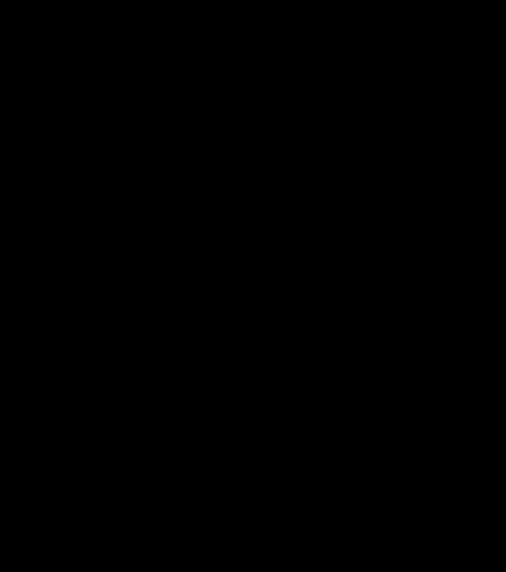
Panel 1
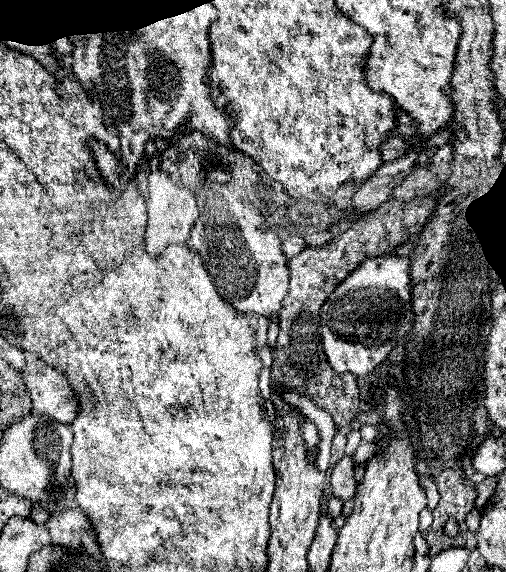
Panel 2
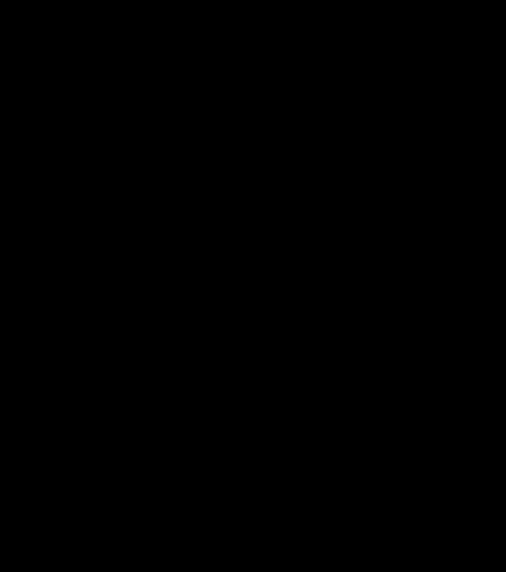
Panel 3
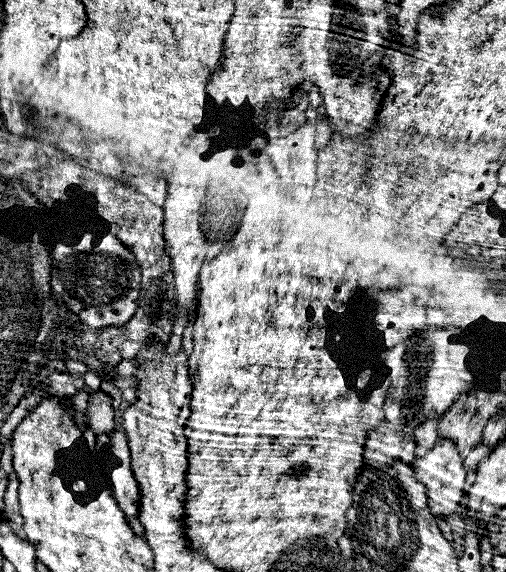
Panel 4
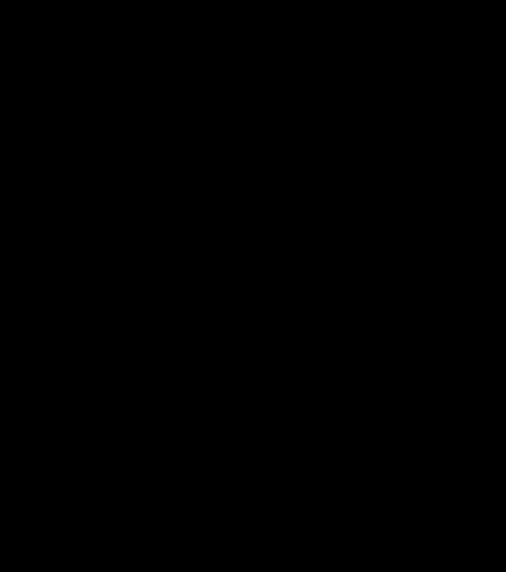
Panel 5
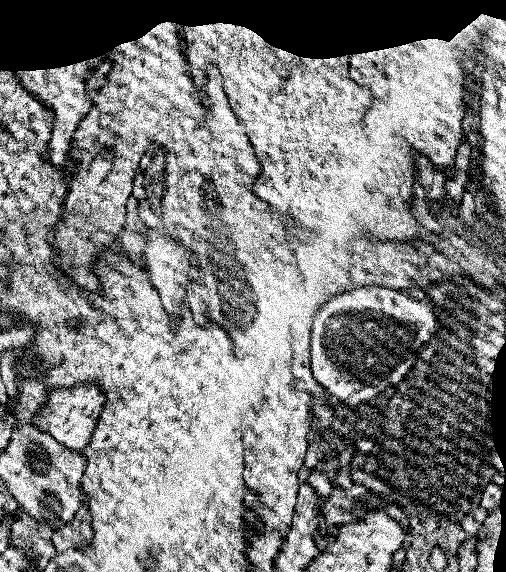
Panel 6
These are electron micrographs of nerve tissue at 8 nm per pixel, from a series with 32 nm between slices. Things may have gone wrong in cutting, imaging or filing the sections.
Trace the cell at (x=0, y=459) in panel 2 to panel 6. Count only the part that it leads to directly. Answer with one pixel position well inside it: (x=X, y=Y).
(x=45, y=479)

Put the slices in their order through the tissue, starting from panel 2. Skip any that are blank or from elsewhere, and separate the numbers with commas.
2, 4, 6

